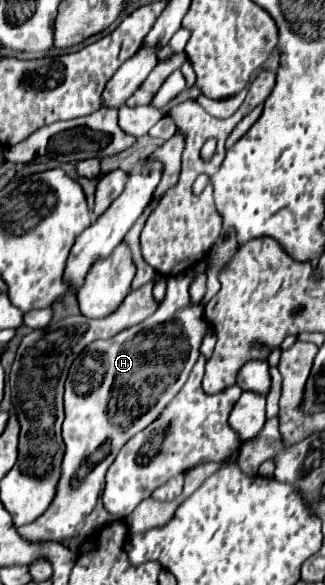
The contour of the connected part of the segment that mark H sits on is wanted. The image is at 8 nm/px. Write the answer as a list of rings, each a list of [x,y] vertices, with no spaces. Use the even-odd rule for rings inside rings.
[[[199,262],[191,264],[191,268],[179,276],[169,276],[167,294],[153,316],[109,340],[89,344],[73,362],[65,382],[65,456],[57,496],[43,516],[21,526],[23,540],[41,544],[65,542],[77,536],[87,538],[97,532],[99,526],[117,520],[109,516],[101,504],[105,472],[121,446],[163,412],[187,382],[193,364],[201,356],[199,348],[207,334],[207,320],[203,308],[191,304],[189,284],[203,272],[205,266]],[[75,390],[87,390],[89,394],[77,394]],[[111,420],[121,420],[121,428]]]

